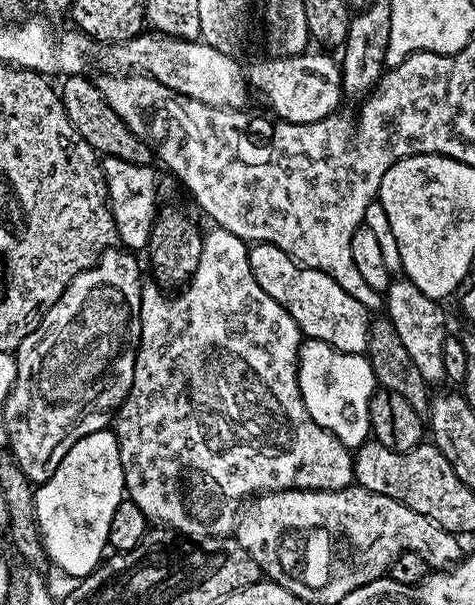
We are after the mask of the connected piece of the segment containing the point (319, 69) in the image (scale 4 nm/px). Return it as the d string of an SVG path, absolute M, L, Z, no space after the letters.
M305 53L303 55L282 55L279 57L268 57L265 63L256 63L247 72L248 82L253 88L256 87L264 94L266 102L272 106L272 111L277 116L277 120L285 123L309 123L318 121L322 117L333 114L336 107L342 100L342 67L339 62L331 59L331 54L320 53L324 55L312 55Z

